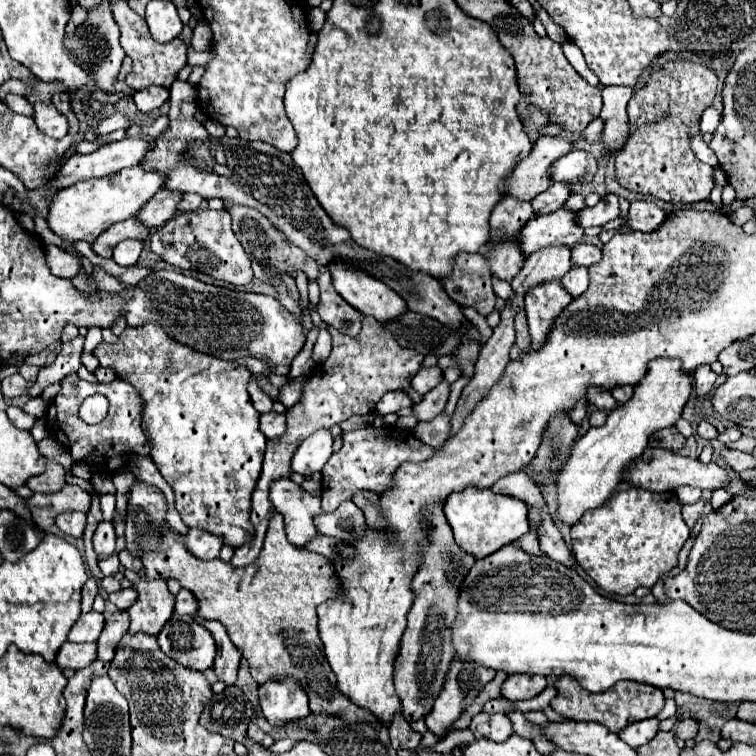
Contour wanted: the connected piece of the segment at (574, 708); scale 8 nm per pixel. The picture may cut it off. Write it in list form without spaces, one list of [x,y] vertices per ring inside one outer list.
[[[560,675],[556,681],[556,691],[558,691],[558,695],[550,701],[550,707],[556,713],[560,713],[562,717],[572,719],[572,721],[602,723],[614,733],[618,733],[620,729],[624,729],[630,723],[656,717],[660,713],[660,709],[664,707],[662,691],[652,685],[646,685],[646,683],[638,683],[638,681],[620,681],[604,693],[590,693],[574,677]]]

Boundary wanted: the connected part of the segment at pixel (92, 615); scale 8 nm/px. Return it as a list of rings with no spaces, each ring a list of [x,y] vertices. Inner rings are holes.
[[[96,611],[82,613],[80,619],[74,623],[74,627],[70,629],[68,641],[74,641],[74,643],[98,641],[102,627],[104,627],[104,615],[102,613],[96,613]]]

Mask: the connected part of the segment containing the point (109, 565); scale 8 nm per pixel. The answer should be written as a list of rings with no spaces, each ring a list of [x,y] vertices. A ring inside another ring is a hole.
[[[114,555],[114,557],[108,557],[108,559],[104,559],[104,561],[100,561],[98,565],[100,565],[102,573],[104,573],[104,575],[110,575],[110,577],[120,571],[120,561],[118,561],[116,555]]]

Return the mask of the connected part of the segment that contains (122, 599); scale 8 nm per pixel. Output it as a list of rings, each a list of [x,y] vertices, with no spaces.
[[[132,587],[120,589],[120,591],[116,591],[116,593],[110,593],[110,601],[112,601],[118,609],[128,609],[128,607],[132,607],[136,599],[138,599],[138,593],[136,593]]]

